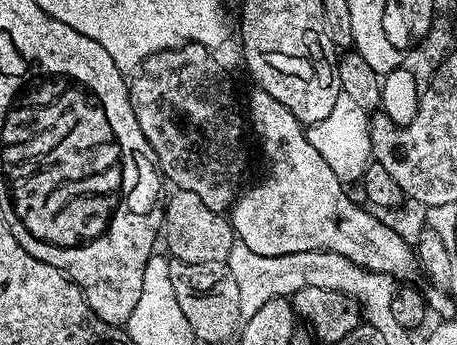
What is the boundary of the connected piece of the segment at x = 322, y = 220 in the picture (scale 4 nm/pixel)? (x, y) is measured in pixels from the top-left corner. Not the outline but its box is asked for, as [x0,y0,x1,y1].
[228,90,419,282]

